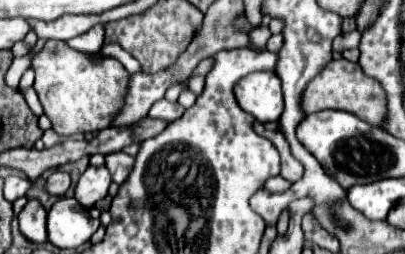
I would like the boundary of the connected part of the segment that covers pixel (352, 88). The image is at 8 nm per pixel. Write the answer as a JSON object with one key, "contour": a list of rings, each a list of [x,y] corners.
{"contour":[[[332,59],[330,65],[322,69],[322,73],[318,73],[318,77],[310,81],[310,85],[306,85],[306,93],[302,95],[302,109],[306,109],[306,115],[322,109],[340,109],[354,113],[370,125],[380,125],[386,115],[386,95],[376,79],[362,73],[358,63],[346,59]]]}

